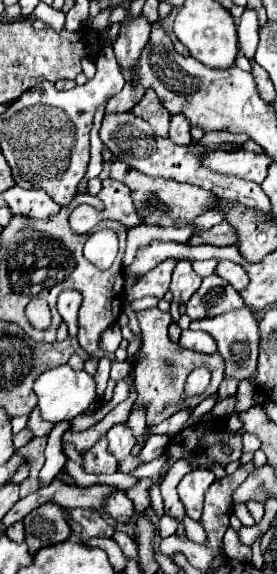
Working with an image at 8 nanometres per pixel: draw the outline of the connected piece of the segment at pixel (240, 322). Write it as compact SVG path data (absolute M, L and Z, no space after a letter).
M238 309L238 311L230 311L212 319L202 319L202 321L192 321L190 329L200 329L206 331L214 337L214 341L218 343L218 353L222 355L224 363L226 363L226 377L234 377L236 381L250 381L254 379L256 373L256 363L258 363L258 323L254 319L254 315L248 309Z

